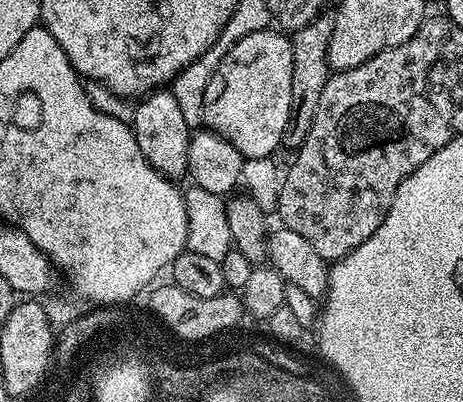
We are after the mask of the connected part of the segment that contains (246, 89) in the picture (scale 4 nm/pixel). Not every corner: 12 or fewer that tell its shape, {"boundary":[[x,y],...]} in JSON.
{"boundary":[[238,40],[206,85],[203,125],[272,158],[292,115],[292,40]]}

